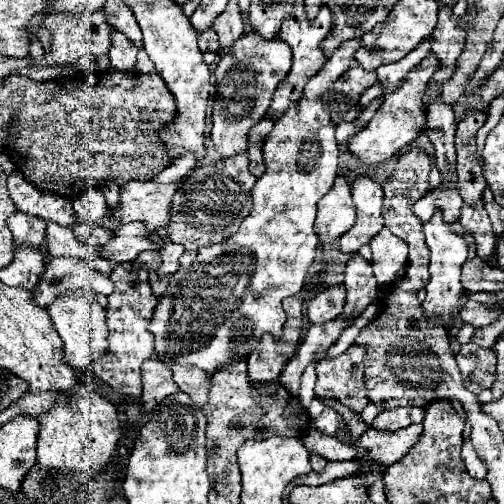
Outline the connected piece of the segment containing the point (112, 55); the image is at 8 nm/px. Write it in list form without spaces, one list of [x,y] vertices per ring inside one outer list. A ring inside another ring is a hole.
[[[116,30],[112,32],[112,50],[108,52],[111,67],[123,71],[135,70],[136,52],[138,48],[128,42],[124,34]]]

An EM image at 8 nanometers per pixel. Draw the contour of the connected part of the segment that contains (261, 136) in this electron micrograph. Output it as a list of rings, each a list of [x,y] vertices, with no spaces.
[[[262,118],[254,128],[248,132],[248,160],[250,160],[250,172],[260,178],[264,174],[264,162],[262,162],[262,144],[266,136],[272,132],[272,120]]]

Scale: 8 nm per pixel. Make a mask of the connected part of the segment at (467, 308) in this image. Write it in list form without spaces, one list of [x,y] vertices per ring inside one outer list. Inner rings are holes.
[[[468,300],[464,304],[464,308],[460,310],[460,318],[466,322],[466,324],[472,324],[472,326],[486,326],[486,324],[492,324],[494,320],[498,320],[502,316],[500,310],[494,310],[490,312],[488,308],[484,308],[484,304],[476,304],[472,300]]]

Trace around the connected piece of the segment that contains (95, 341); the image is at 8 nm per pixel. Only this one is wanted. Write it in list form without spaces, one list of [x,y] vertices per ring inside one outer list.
[[[60,296],[50,304],[48,314],[54,322],[58,336],[64,340],[64,362],[68,366],[84,370],[90,364],[94,364],[96,360],[100,360],[100,356],[104,356],[104,352],[108,350],[106,310],[98,304],[98,300],[94,296],[90,296],[90,298]]]

